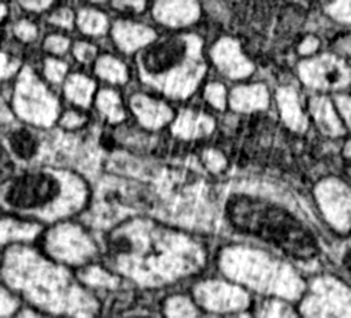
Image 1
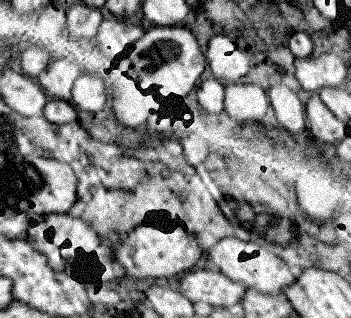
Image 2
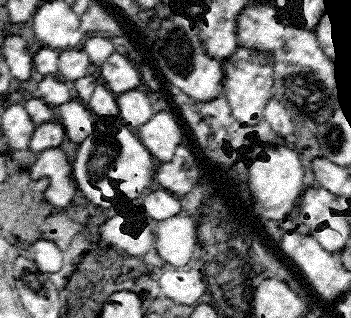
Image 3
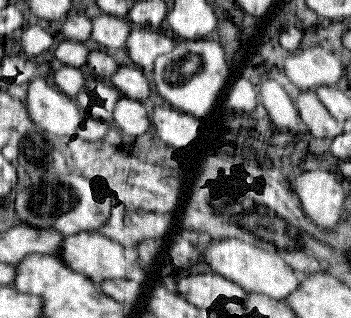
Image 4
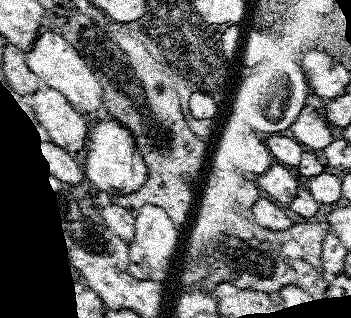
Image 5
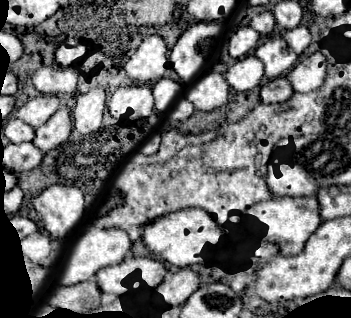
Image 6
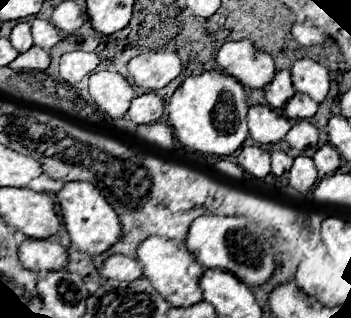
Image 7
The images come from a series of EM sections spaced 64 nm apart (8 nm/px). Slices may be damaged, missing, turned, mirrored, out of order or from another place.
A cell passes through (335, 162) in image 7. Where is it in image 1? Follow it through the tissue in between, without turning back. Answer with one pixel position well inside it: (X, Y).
(62, 18)

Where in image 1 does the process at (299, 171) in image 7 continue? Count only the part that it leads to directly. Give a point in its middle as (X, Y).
(56, 44)

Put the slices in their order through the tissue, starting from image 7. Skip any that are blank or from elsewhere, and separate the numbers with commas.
7, 3, 5, 6, 2, 4, 1

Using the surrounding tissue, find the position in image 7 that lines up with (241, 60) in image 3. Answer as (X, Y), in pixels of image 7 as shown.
(196, 289)

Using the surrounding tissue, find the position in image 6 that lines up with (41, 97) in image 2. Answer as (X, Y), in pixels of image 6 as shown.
(296, 72)

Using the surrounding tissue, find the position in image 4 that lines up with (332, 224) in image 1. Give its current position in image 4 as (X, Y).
(315, 215)

